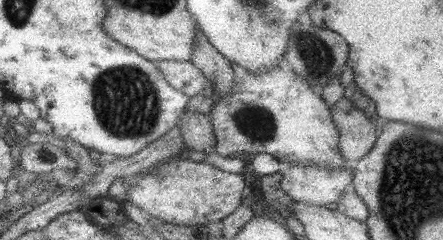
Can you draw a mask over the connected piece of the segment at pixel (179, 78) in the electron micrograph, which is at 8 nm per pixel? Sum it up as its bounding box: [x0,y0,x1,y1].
[157,59,207,98]

